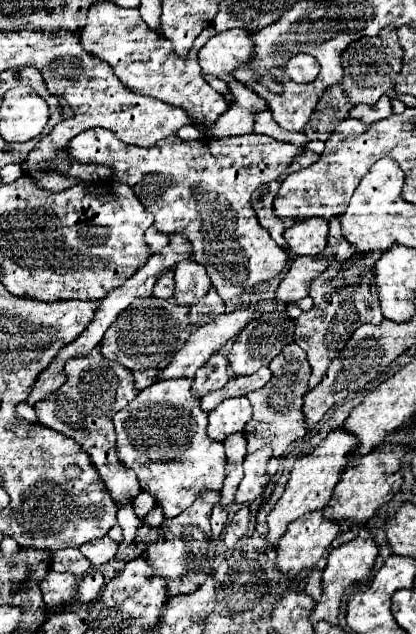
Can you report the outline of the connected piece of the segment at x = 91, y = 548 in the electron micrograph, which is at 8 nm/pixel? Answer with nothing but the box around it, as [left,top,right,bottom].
[79,536,117,566]

